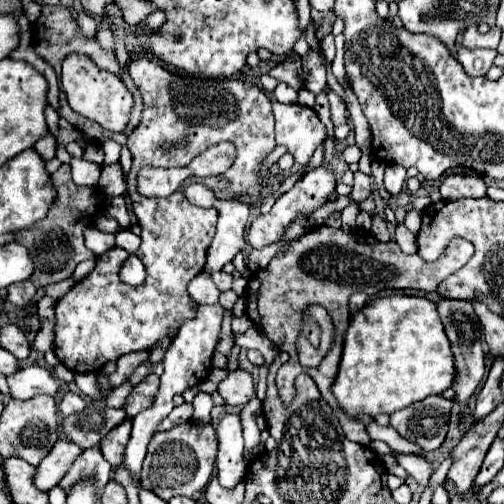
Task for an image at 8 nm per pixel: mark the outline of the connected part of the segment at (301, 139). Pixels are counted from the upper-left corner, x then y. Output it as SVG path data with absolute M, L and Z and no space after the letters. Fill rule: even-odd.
M273 101L275 113L275 141L287 147L287 153L295 157L295 163L307 165L315 147L327 137L325 125L319 121L315 109L291 103L283 105Z

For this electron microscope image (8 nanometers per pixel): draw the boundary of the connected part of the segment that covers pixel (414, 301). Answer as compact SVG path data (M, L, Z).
M391 295L369 301L363 309L351 315L349 327L343 339L343 353L335 383L331 385L331 393L339 403L339 409L357 419L357 415L379 415L393 413L403 409L415 401L421 401L427 395L439 395L451 387L455 377L455 365L451 357L449 341L443 333L443 323L437 313L437 305L425 297L415 295Z

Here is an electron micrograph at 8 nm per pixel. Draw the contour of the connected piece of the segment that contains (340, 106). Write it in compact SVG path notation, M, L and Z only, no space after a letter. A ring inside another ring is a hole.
M331 87L325 89L325 95L327 95L327 99L329 99L333 125L343 125L343 123L345 123L345 103L343 103L343 99L341 99Z

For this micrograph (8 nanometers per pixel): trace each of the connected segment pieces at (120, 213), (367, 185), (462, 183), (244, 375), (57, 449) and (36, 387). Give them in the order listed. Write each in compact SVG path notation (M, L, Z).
M111 197L107 201L109 205L109 213L119 221L121 229L129 229L131 227L131 221L129 221L129 213L127 213L127 207L125 207L125 199L123 197Z
M357 171L357 173L355 173L355 185L353 185L353 191L351 191L349 197L351 197L355 203L363 203L365 199L369 199L371 187L373 187L371 175L365 175L365 173Z
M453 173L443 179L439 193L443 199L459 199L459 197L483 197L485 181L477 173Z
M233 371L229 373L217 387L219 395L225 399L227 405L245 405L255 397L253 377L247 371Z
M59 439L51 449L51 453L35 467L35 477L33 477L35 487L41 491L49 491L51 487L55 487L63 479L63 475L71 469L71 463L81 451L83 449L71 445L71 441Z
M27 365L19 369L11 377L7 377L7 385L9 385L11 397L21 401L27 401L39 393L49 393L55 397L59 391L59 383L51 375L51 371L41 365Z

